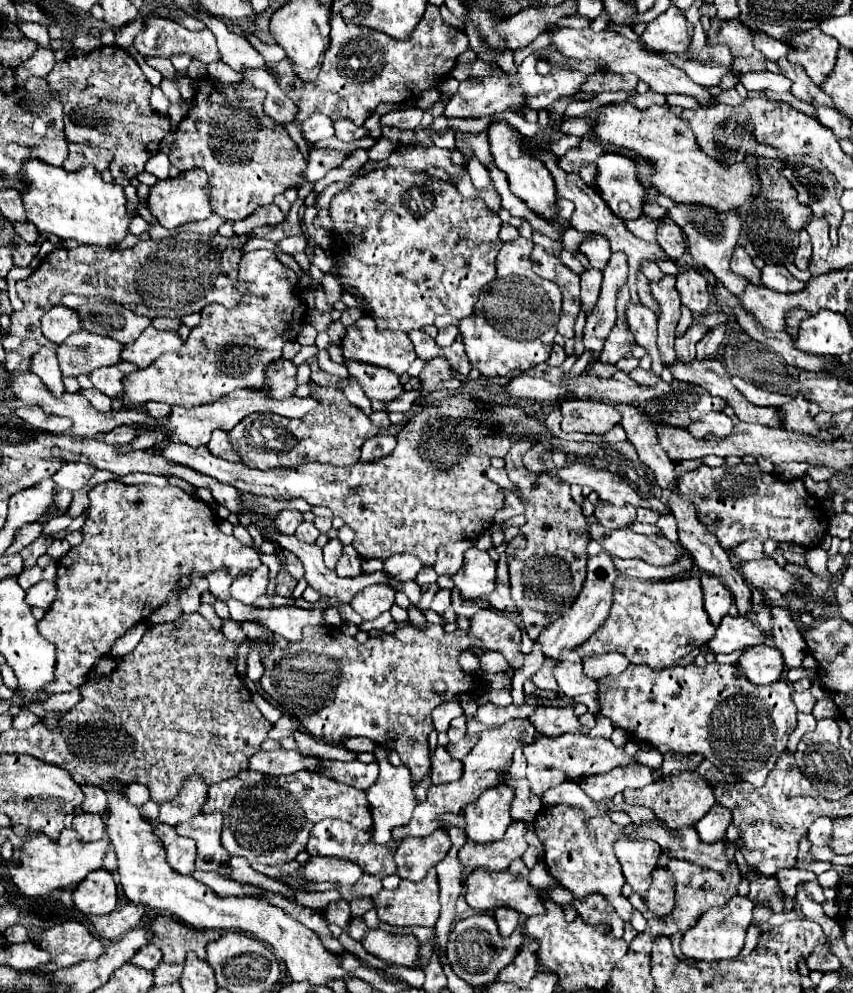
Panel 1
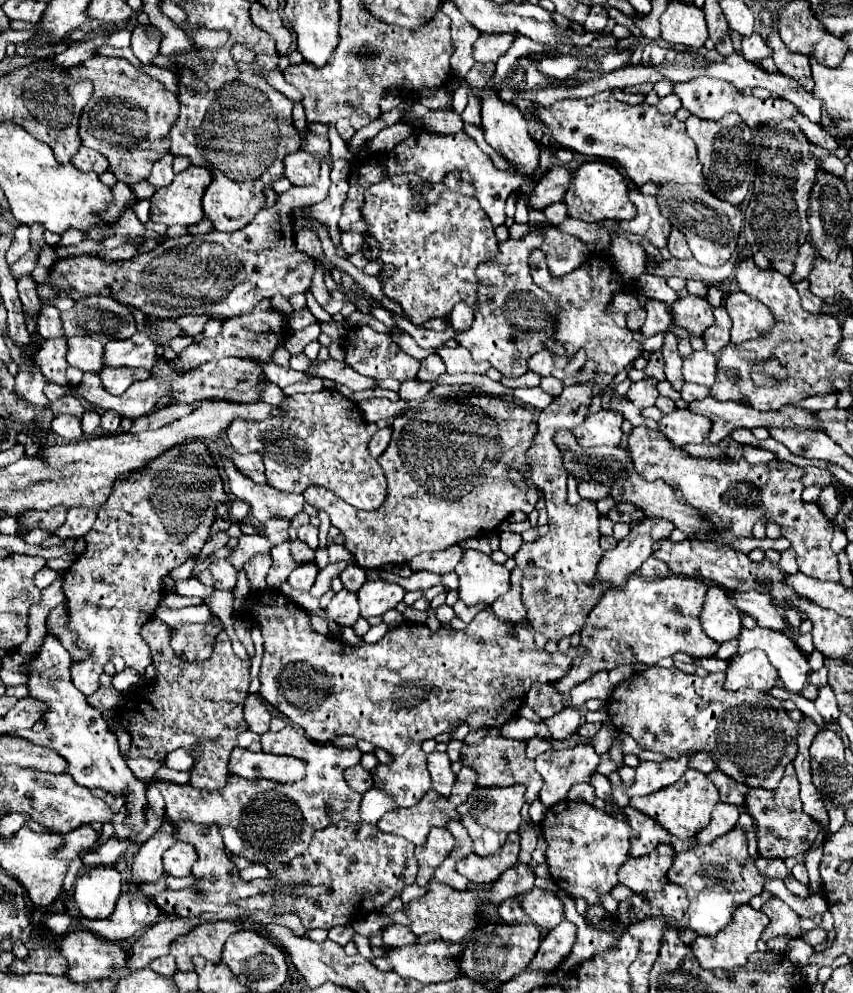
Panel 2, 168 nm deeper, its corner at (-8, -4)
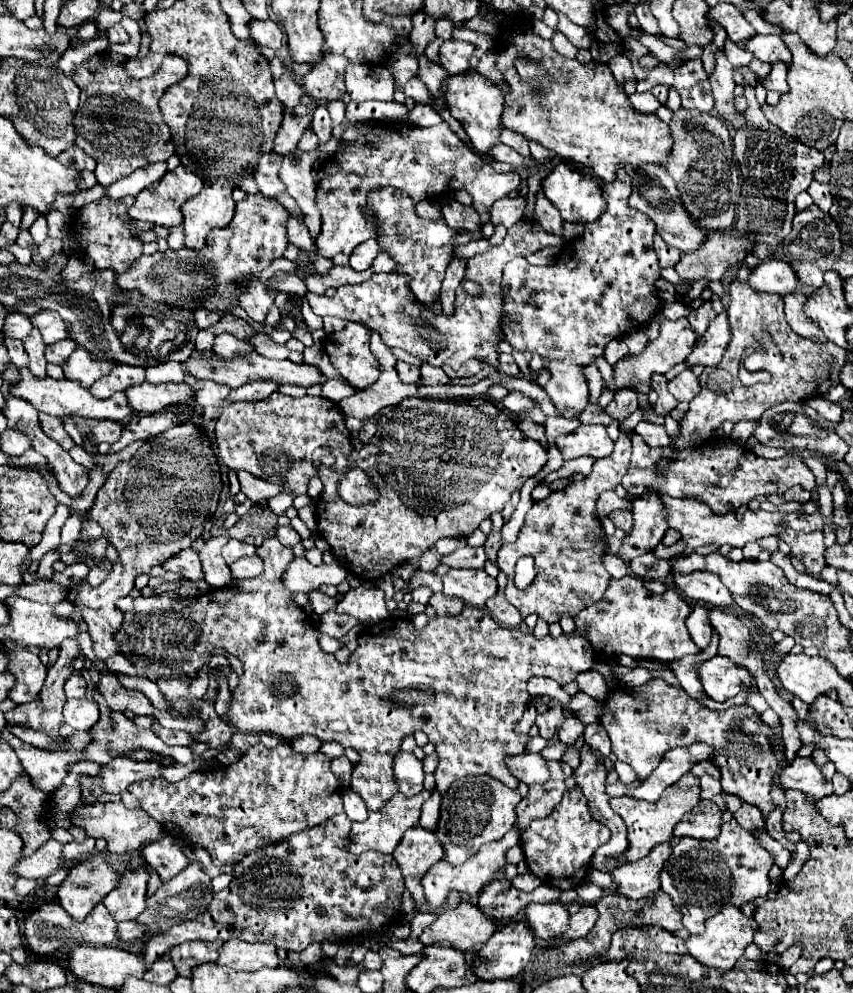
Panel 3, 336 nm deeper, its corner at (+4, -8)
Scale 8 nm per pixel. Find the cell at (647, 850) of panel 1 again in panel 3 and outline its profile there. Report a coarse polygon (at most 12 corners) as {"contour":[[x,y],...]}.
{"contour":[[670,844],[612,870],[616,892],[640,900],[660,890]]}

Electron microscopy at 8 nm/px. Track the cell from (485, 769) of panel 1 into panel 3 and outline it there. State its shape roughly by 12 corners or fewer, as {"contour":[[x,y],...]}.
{"contour":[[432,790],[396,794],[352,824],[352,854],[392,854]]}

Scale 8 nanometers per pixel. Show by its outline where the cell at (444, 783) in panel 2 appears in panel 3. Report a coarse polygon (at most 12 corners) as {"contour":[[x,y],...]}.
{"contour":[[400,750],[394,770],[400,792],[424,790],[426,772],[414,754]]}

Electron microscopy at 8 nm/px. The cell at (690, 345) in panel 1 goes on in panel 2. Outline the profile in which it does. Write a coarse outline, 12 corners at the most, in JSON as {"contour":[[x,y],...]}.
{"contour":[[708,350],[684,360],[686,382],[712,388],[716,356]]}

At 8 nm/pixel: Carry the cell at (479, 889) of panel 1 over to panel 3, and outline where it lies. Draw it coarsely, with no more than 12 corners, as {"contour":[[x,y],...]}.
{"contour":[[562,902],[528,904],[534,934],[552,940],[568,930]]}

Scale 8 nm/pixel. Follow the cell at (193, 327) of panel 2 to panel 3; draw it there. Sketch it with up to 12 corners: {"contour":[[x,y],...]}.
{"contour":[[206,308],[194,310],[198,330],[214,326],[222,314]]}

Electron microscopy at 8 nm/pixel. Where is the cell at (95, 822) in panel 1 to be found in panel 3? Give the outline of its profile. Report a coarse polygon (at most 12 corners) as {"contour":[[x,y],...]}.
{"contour":[[48,840],[20,860],[16,874],[42,880],[62,864],[62,844]]}

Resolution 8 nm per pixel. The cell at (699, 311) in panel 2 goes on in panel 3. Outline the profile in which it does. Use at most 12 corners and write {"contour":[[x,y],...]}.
{"contour":[[656,314],[660,336],[614,366],[608,388],[650,384],[692,352],[688,318]]}

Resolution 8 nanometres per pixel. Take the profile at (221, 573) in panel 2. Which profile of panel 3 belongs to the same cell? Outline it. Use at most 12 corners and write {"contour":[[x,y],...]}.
{"contour":[[182,550],[164,562],[168,572],[188,580],[204,578],[198,552]]}

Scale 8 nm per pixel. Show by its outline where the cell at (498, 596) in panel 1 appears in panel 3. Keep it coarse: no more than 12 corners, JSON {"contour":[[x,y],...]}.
{"contour":[[498,574],[498,596],[486,602],[502,626],[518,626],[520,612],[504,598],[506,574]]}

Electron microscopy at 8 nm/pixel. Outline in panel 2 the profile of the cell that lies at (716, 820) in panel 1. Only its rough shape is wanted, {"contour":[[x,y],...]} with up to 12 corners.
{"contour":[[718,802],[710,824],[696,834],[714,842],[736,826],[740,808]]}

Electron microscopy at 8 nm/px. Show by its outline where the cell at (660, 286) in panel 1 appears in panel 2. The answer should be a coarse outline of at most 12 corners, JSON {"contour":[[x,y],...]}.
{"contour":[[666,334],[664,374],[670,386],[680,392],[684,386],[678,338]]}

